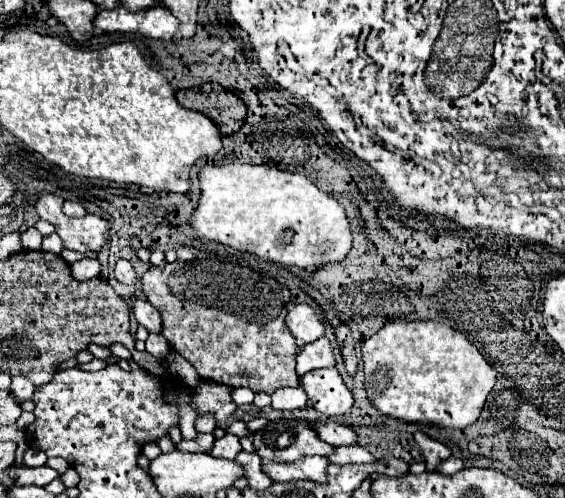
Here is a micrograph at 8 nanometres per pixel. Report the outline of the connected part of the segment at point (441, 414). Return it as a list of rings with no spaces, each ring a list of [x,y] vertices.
[[[391,322],[363,342],[365,390],[373,406],[397,420],[441,428],[471,426],[495,386],[497,374],[457,330],[439,322]]]

